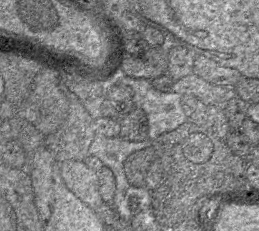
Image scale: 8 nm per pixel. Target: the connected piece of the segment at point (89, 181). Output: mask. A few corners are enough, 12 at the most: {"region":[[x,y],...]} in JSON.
{"region":[[63,161],[69,191],[92,210],[104,203],[98,173],[83,161]]}

